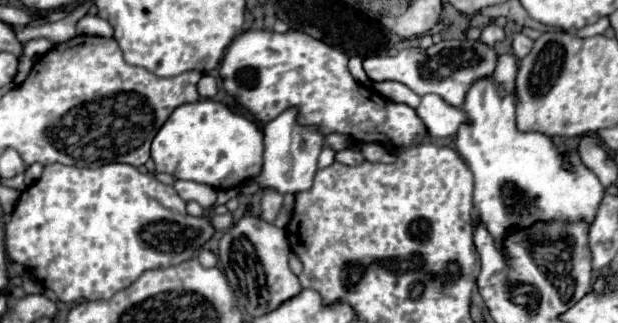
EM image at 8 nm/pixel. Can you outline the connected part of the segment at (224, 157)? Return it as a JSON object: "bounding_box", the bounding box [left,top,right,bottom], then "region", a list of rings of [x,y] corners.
{"bounding_box":[151,100,263,190],"region":[[[197,100],[173,110],[153,138],[151,158],[157,172],[171,174],[177,180],[193,180],[217,190],[229,190],[243,180],[259,176],[263,166],[263,132],[253,120],[233,114],[217,100]]]}

